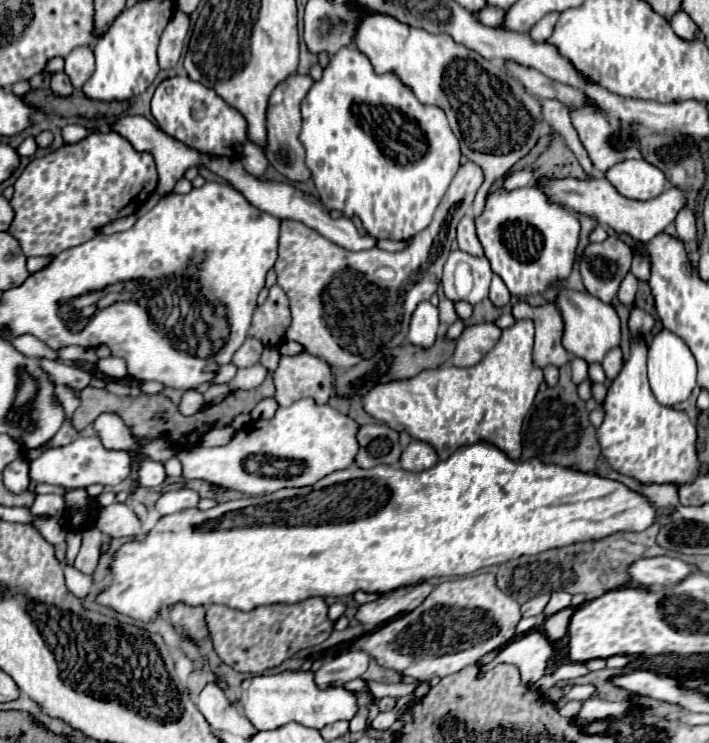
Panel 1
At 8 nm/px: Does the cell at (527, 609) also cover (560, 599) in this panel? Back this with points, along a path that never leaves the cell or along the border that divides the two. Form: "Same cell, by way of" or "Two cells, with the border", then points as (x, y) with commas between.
Two cells, with the border (542, 615), (543, 611), (545, 610), (545, 607), (547, 606), (547, 603), (549, 603), (550, 601), (551, 594)

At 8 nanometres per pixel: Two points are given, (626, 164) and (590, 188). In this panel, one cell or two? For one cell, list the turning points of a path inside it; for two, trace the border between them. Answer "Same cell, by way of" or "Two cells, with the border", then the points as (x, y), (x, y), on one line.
Two cells, with the border (601, 176), (607, 179), (623, 197), (639, 201), (648, 201), (658, 197), (668, 186)

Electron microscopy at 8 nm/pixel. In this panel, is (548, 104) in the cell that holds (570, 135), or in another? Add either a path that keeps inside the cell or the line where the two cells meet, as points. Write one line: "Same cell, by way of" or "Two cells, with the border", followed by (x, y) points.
Same cell, by way of (557, 112)

